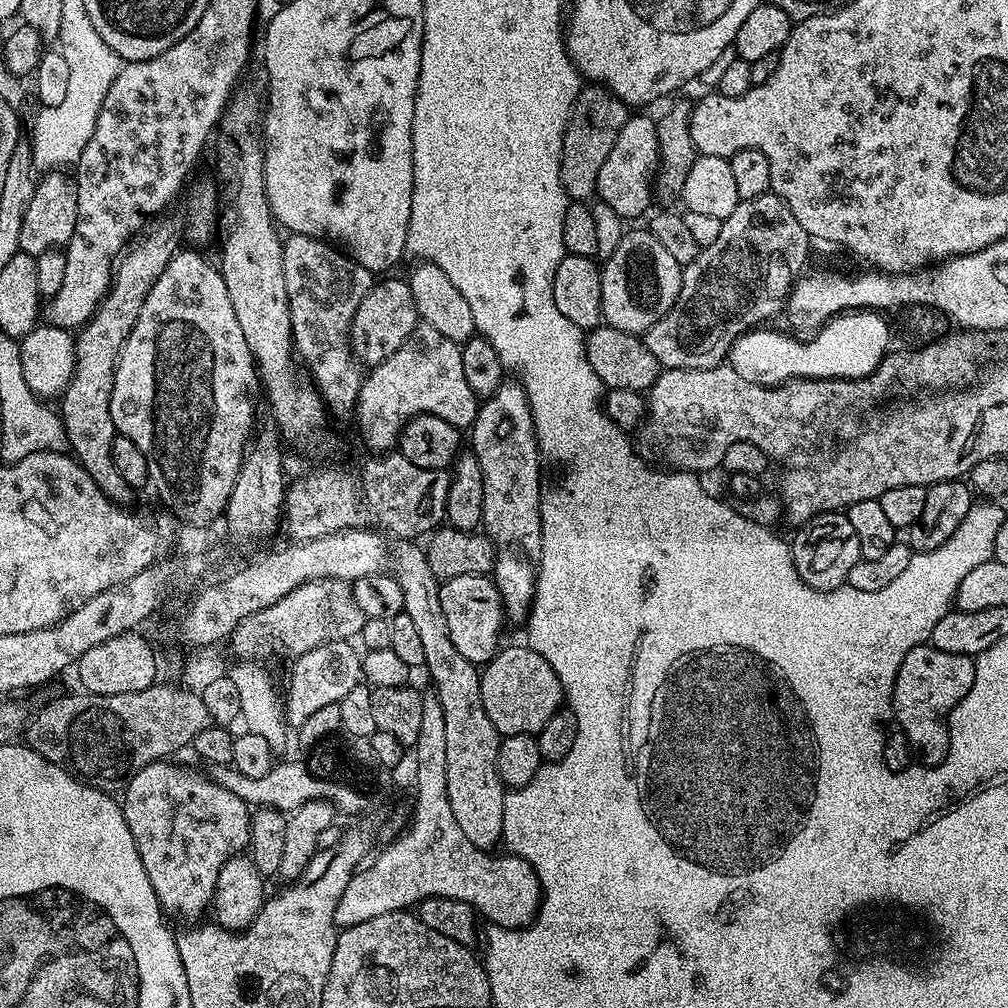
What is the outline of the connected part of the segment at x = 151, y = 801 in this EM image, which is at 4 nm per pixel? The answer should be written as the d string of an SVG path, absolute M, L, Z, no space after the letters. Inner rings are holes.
M155 760L132 773L123 785L122 807L126 826L130 826L130 834L134 834L138 846L138 858L142 858L142 866L146 866L146 878L150 878L150 886L154 886L161 909L167 915L169 912L188 920L184 922L192 922L209 911L214 886L218 882L218 870L222 870L230 857L247 849L252 812L250 805L242 802L238 794L230 794L230 790L215 784L211 775L204 773L203 776L192 768L172 763L176 762Z

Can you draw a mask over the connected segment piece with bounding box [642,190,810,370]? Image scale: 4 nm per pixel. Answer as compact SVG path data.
M771 190L758 198L741 200L738 206L734 206L734 214L722 221L718 238L703 245L694 262L683 265L680 296L676 299L676 306L643 333L646 350L650 350L650 354L654 354L654 358L658 358L664 368L706 370L725 363L740 335L759 329L765 323L763 320L785 311L788 295L801 275L800 267L808 260L808 244L810 238L806 230L802 230L798 218L794 218L790 206L786 206L786 202Z

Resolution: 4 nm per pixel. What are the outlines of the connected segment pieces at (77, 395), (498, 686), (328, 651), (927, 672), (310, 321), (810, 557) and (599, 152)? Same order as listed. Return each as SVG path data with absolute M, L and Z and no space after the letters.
M168 222L153 225L146 235L137 237L121 253L113 271L113 282L91 319L75 335L76 369L59 401L58 415L64 421L64 438L71 455L94 478L94 482L112 503L131 505L134 490L129 486L114 462L111 447L118 435L114 418L110 418L110 394L114 390L116 363L130 330L142 312L147 294L153 288L169 260L178 250L178 234Z
M527 646L501 647L496 655L483 665L480 672L480 693L482 706L501 737L513 736L519 732L540 732L542 726L546 726L546 722L550 722L553 714L565 703L558 674L554 674L542 654Z
M331 640L322 646L314 646L314 650L306 650L306 654L295 657L291 661L292 673L288 676L288 693L282 696L282 713L289 729L295 730L310 718L310 714L320 710L322 706L339 704L346 700L351 692L357 691L362 680L362 656L352 649L353 645L346 640Z
M931 643L920 644L906 658L896 675L892 691L892 716L906 734L915 759L924 766L941 764L948 757L948 715L974 686L976 662L971 656L946 654Z
M292 234L283 241L283 245L286 294L290 300L292 342L295 355L303 367L305 364L309 368L307 371L310 373L310 379L315 384L321 399L324 400L329 413L333 417L351 417L356 410L356 399L362 383L362 368L352 354L350 343L352 323L358 306L362 306L362 298L366 298L366 294L372 289L374 274L370 270L366 270L366 266L345 256L339 248L326 244L322 240L316 240L312 236Z
M840 510L820 513L803 525L791 539L792 561L804 584L820 592L841 588L847 583L851 567L860 560L858 536L847 513Z
M594 83L581 87L564 131L560 155L560 181L569 201L588 202L596 196L602 162L606 162L606 154L610 154L610 146L614 146L618 130L626 126L629 115L629 105L619 100L609 88Z

